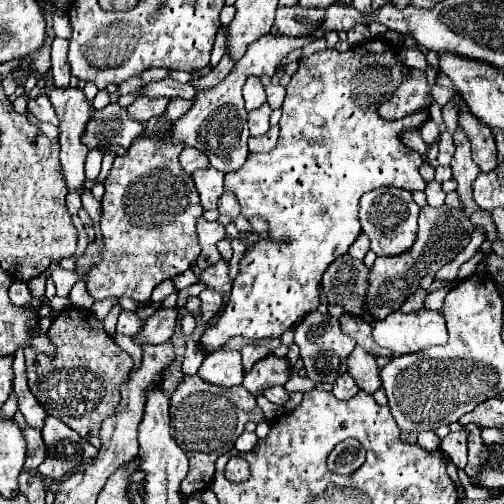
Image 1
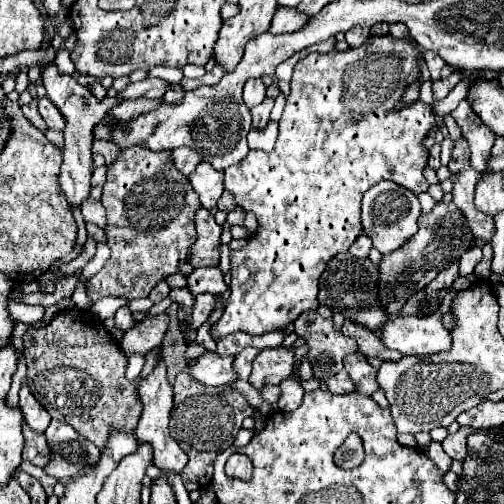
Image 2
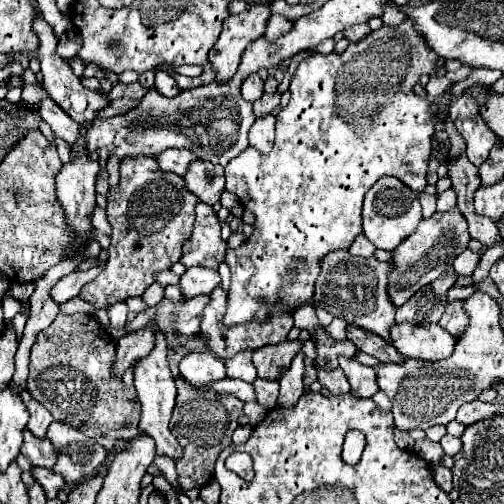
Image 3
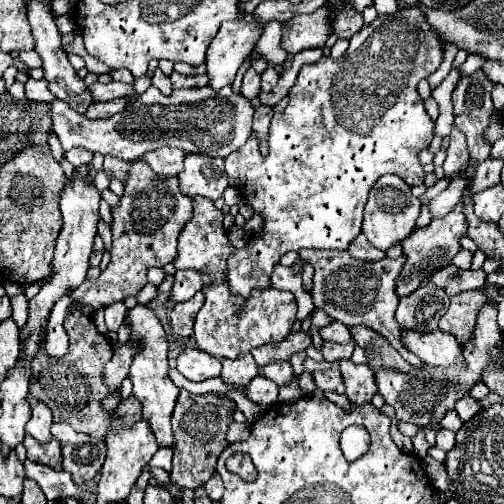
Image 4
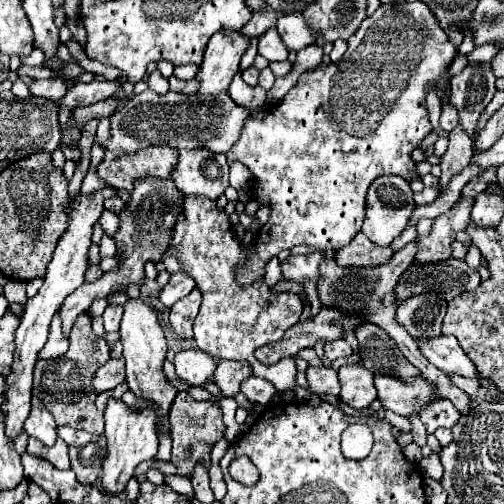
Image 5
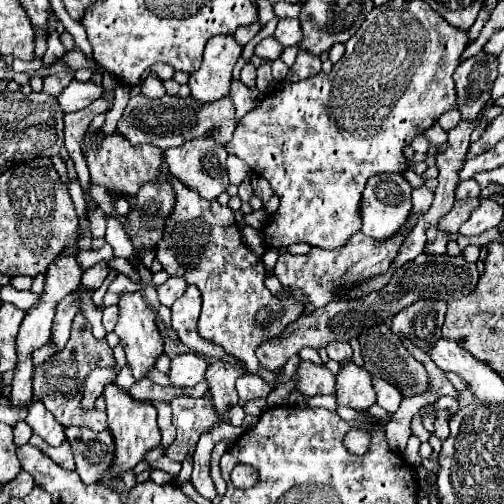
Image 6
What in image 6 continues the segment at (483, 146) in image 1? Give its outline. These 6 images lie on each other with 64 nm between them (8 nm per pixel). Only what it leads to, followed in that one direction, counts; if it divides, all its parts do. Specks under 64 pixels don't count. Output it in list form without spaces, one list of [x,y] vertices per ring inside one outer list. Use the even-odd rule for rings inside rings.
[[[480,52],[462,62],[454,72],[456,108],[462,120],[476,120],[480,110],[492,98],[492,84],[498,76],[496,56]]]

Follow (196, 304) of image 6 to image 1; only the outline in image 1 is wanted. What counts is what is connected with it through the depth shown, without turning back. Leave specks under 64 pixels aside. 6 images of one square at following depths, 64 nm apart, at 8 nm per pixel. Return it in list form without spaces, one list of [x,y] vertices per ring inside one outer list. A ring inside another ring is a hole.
[[[206,288],[202,294],[200,294],[200,300],[202,300],[202,316],[200,320],[208,322],[214,318],[214,314],[222,308],[222,302],[224,302],[224,294],[216,292],[216,290],[210,290]]]

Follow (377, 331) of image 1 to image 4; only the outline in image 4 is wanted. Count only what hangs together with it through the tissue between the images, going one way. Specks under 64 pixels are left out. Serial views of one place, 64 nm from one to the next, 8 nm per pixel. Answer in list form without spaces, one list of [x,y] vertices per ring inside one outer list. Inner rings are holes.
[[[402,328],[402,342],[412,354],[430,366],[452,366],[462,364],[462,348],[452,334],[442,330],[416,332]]]

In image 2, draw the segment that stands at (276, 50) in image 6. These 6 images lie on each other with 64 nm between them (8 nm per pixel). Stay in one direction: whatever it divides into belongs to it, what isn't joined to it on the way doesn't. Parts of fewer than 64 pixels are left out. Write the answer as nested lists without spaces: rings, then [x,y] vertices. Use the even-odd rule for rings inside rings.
[[[278,8],[270,26],[272,34],[284,34],[284,32],[296,32],[304,24],[308,24],[310,16],[298,12],[298,8]]]

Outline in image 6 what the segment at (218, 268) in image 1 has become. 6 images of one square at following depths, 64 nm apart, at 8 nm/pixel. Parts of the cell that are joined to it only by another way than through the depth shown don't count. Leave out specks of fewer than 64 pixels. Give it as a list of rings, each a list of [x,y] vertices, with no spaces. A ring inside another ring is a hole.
[[[168,278],[162,286],[158,286],[158,296],[160,296],[160,302],[164,306],[172,306],[174,300],[178,300],[188,288],[188,282],[184,278]]]

